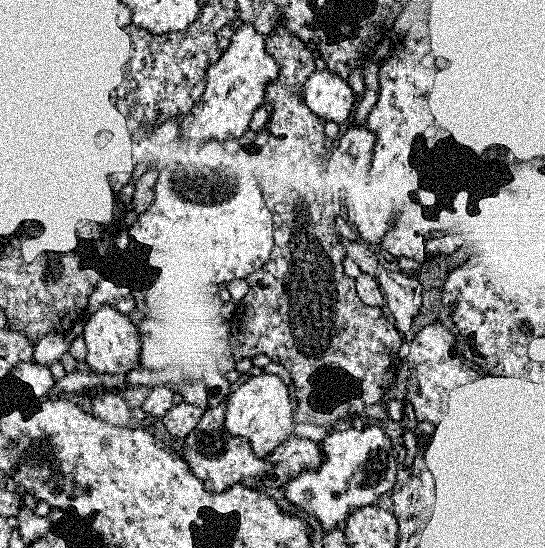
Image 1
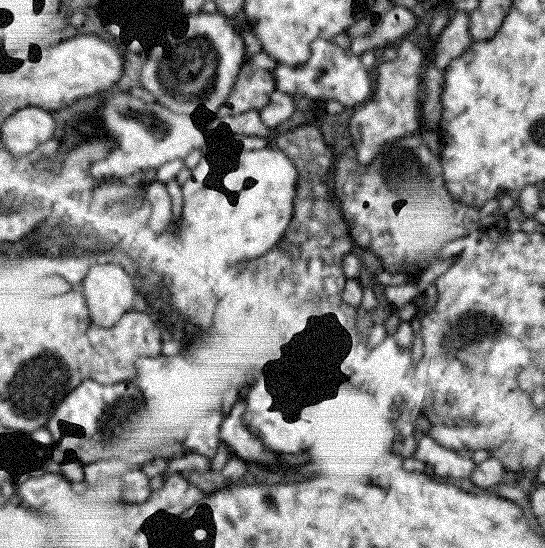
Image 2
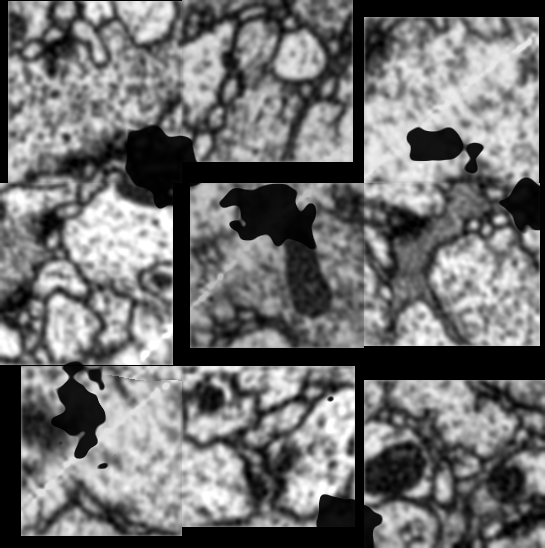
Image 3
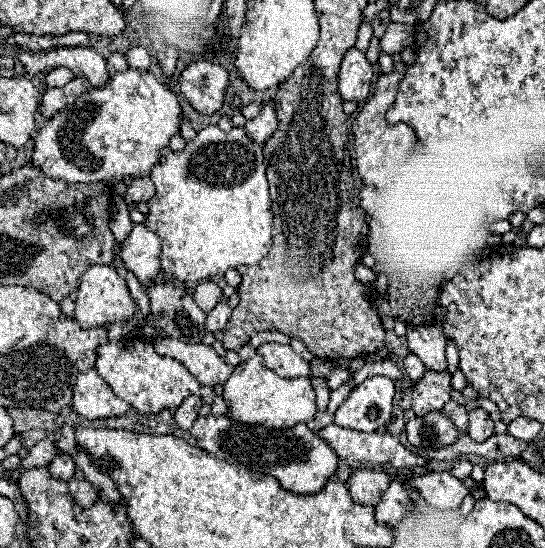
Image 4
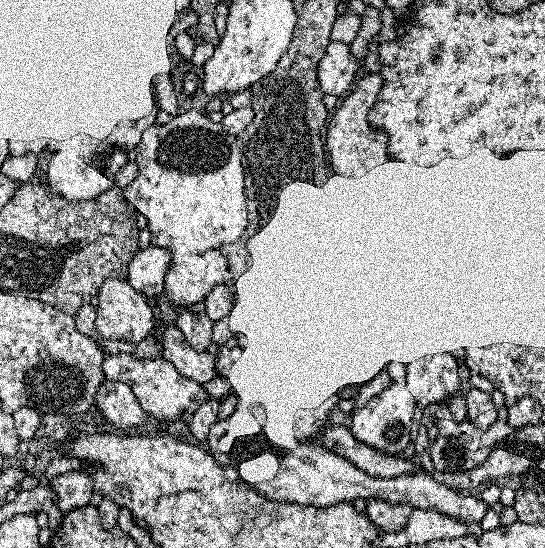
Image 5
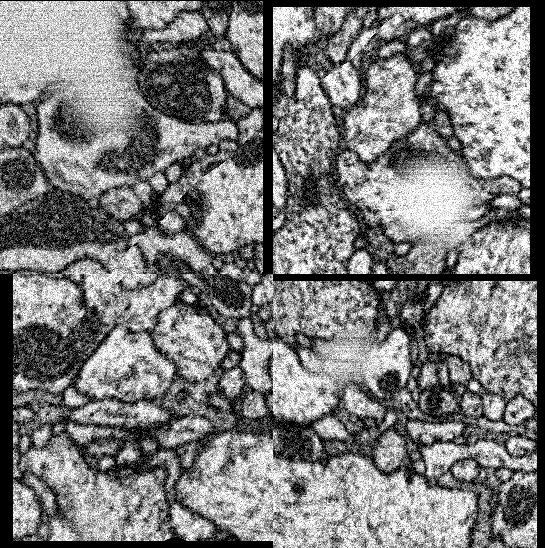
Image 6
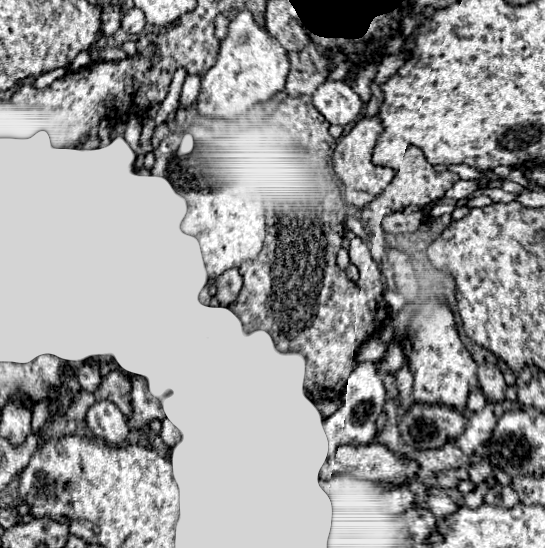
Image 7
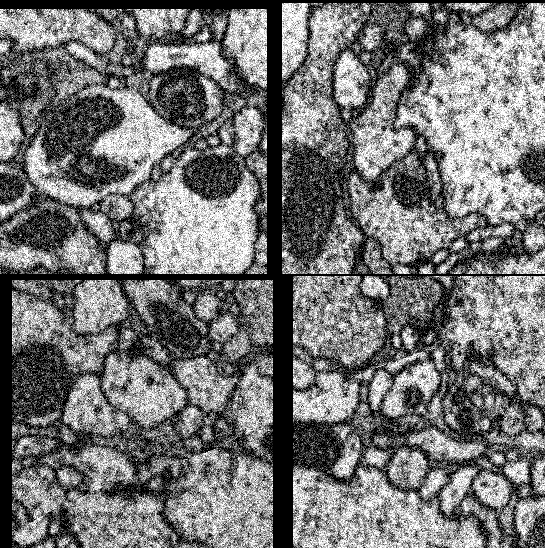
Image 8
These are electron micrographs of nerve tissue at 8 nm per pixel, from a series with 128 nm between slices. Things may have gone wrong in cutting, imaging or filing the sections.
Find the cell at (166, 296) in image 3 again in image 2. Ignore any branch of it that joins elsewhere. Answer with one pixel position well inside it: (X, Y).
(230, 314)

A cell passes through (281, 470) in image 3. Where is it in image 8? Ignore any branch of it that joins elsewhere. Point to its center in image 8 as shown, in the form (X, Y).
(415, 384)

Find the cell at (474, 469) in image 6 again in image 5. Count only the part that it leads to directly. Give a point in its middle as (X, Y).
(294, 473)

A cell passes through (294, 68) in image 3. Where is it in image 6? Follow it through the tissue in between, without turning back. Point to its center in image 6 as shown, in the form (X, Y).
(339, 80)

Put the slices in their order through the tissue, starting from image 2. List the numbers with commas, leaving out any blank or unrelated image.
2, 6, 8, 4, 5, 7, 1, 3

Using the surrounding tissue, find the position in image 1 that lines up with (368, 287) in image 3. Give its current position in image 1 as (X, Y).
(384, 344)

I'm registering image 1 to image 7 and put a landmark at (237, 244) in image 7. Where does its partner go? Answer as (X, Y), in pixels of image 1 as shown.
(245, 256)

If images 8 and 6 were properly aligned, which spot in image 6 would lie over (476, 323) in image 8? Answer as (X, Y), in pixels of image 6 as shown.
(480, 296)

